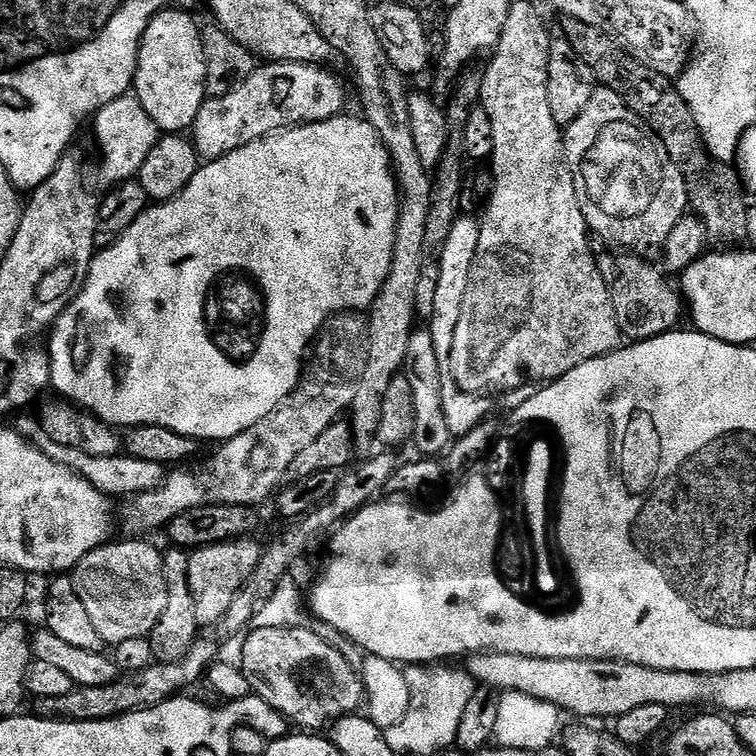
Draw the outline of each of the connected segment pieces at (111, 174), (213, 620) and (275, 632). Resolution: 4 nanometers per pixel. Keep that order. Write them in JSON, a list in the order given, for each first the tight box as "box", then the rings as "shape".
[{"box":[94,95,162,185],"shape":[[[135,95],[119,96],[114,102],[102,106],[94,117],[96,124],[96,144],[100,147],[100,172],[109,180],[109,185],[122,184],[126,180],[139,177],[146,154],[162,135],[160,127],[142,110],[142,102]]]},{"box":[189,538,262,626],"shape":[[[249,538],[211,544],[197,548],[189,555],[190,595],[194,598],[194,614],[201,626],[216,626],[224,619],[226,610],[230,610],[230,602],[234,602],[240,589],[256,573],[261,551],[262,544],[256,538]]]},{"box":[240,627,365,730],"shape":[[[307,627],[254,630],[248,633],[245,650],[242,651],[240,671],[246,674],[251,691],[265,705],[272,707],[285,717],[289,725],[300,730],[324,730],[334,725],[344,716],[351,716],[361,711],[365,703],[364,684],[361,673],[351,668],[334,646],[318,638]]]}]

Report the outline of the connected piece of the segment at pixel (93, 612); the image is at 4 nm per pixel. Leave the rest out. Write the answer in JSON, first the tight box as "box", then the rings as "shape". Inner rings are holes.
{"box":[70,538,166,646],"shape":[[[124,538],[121,544],[109,542],[95,548],[86,558],[76,563],[70,575],[74,582],[74,590],[78,590],[78,598],[82,598],[90,619],[102,634],[105,645],[115,646],[127,642],[130,638],[151,637],[154,626],[158,626],[158,618],[162,618],[162,610],[166,610],[166,578],[164,577],[164,558],[161,549],[147,544],[144,538]]]}

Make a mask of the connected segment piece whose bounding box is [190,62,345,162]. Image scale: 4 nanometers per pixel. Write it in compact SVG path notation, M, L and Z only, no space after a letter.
M268 62L263 66L257 67L254 74L250 74L250 78L246 78L246 82L242 82L242 86L238 86L234 90L230 90L224 96L213 96L205 99L202 110L198 110L198 118L193 122L190 129L190 139L196 152L200 156L201 161L211 162L222 158L226 154L230 154L234 150L238 150L242 146L246 146L250 142L260 140L263 136L270 136L274 132L279 132L286 128L294 128L301 124L317 124L318 122L326 122L330 118L341 115L345 111L344 108L344 84L335 76L334 73L328 72L327 67L318 64L285 64L283 62Z

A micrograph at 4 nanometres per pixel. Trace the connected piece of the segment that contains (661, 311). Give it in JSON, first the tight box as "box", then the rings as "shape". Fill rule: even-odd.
{"box":[598,250,686,341],"shape":[[[608,250],[605,256],[601,255],[598,263],[612,299],[618,326],[629,341],[649,340],[667,332],[677,331],[681,327],[680,319],[683,316],[685,319],[686,316],[685,301],[675,287],[672,289],[664,281],[665,273],[659,267],[656,269],[654,265],[648,264],[652,262],[645,257],[631,254],[617,255],[612,250]]]}

